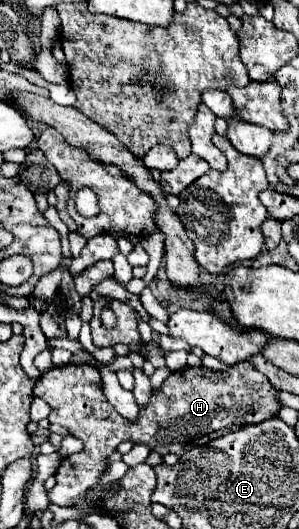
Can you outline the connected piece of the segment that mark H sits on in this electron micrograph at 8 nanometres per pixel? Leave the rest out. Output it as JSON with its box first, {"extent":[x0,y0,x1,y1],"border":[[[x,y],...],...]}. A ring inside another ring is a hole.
{"extent":[33,361,279,507],"border":[[[241,361],[227,369],[227,373],[215,373],[205,367],[185,367],[171,373],[161,389],[149,397],[149,403],[139,409],[135,421],[127,421],[105,401],[101,391],[101,373],[93,365],[63,365],[53,367],[41,375],[37,389],[33,391],[49,407],[51,423],[63,425],[73,437],[85,443],[85,449],[65,457],[57,469],[57,485],[47,493],[53,505],[73,507],[89,489],[97,489],[97,497],[104,497],[115,487],[116,482],[99,489],[97,481],[103,467],[103,457],[111,455],[121,441],[133,441],[147,445],[151,451],[167,455],[171,451],[181,451],[191,439],[203,437],[217,429],[233,429],[235,425],[261,423],[271,419],[279,411],[279,401],[275,399],[275,389],[269,379],[259,373],[249,361]]]}

